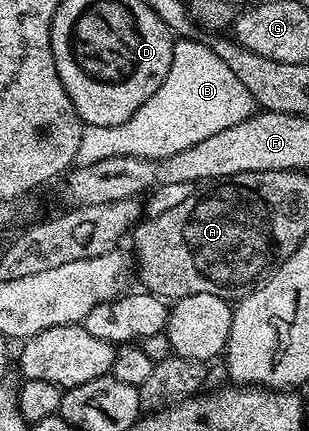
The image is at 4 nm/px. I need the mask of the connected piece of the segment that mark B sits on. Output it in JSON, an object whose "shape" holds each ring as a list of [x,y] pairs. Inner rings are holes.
{"shape":[[[179,38],[172,49],[168,77],[160,81],[160,89],[156,89],[128,121],[111,127],[83,126],[77,162],[88,167],[121,155],[135,155],[141,159],[172,157],[172,153],[200,145],[204,137],[212,137],[212,133],[220,133],[220,129],[240,125],[240,121],[255,111],[252,94],[205,41]]]}

